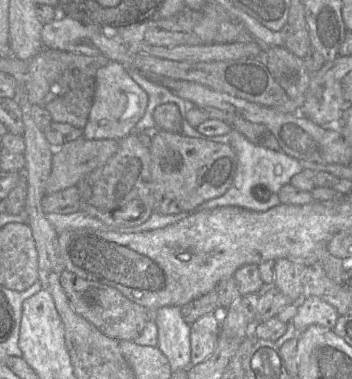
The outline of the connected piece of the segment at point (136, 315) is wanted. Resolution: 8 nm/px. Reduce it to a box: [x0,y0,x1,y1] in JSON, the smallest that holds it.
[60,270,153,341]

